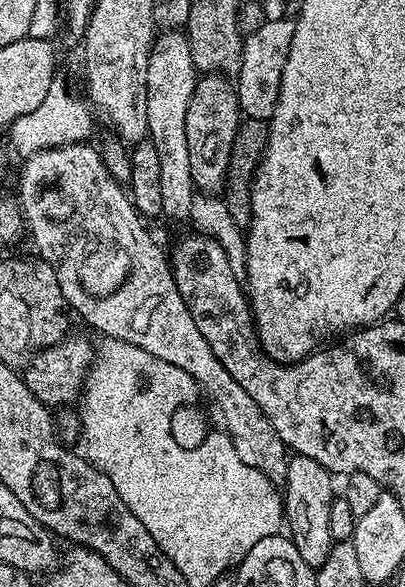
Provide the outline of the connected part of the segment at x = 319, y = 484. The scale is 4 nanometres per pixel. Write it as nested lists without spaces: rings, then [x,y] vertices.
[[[293,455],[288,458],[288,462],[287,475],[283,482],[283,517],[287,522],[287,533],[295,543],[303,563],[316,571],[327,560],[327,555],[331,555],[334,542],[330,516],[331,503],[335,499],[335,477],[323,467],[323,463],[315,463],[315,459]]]

